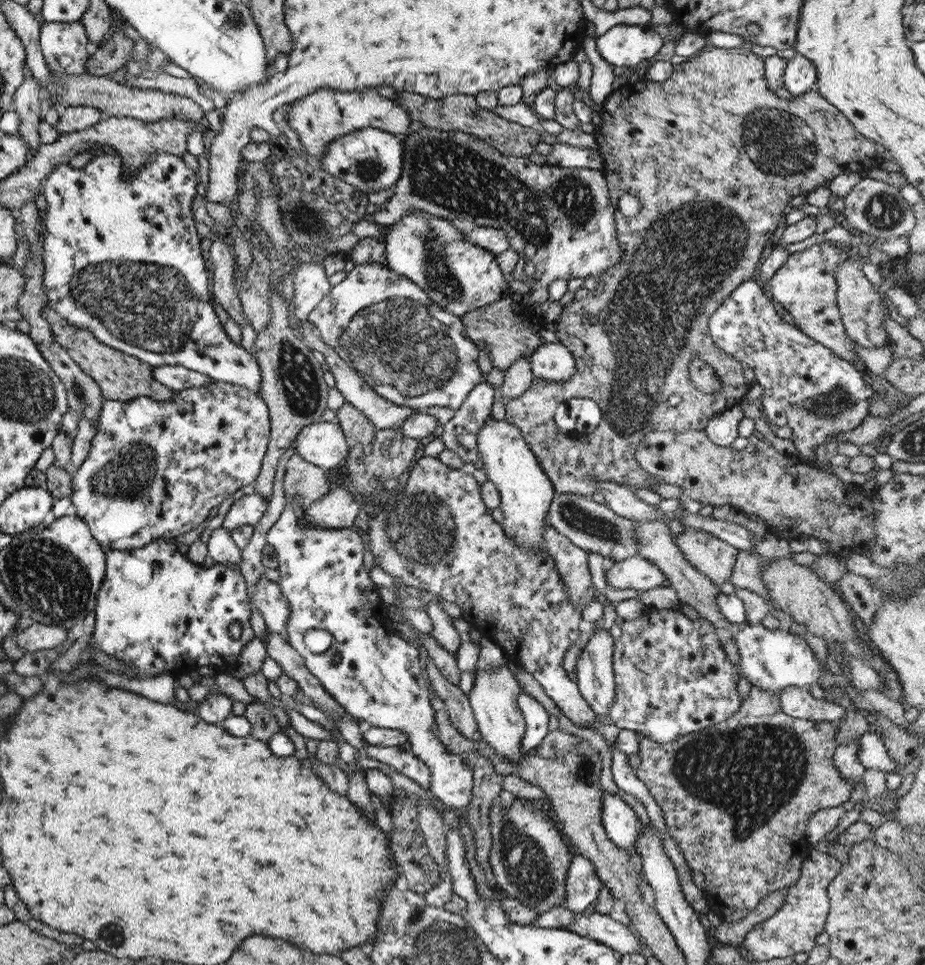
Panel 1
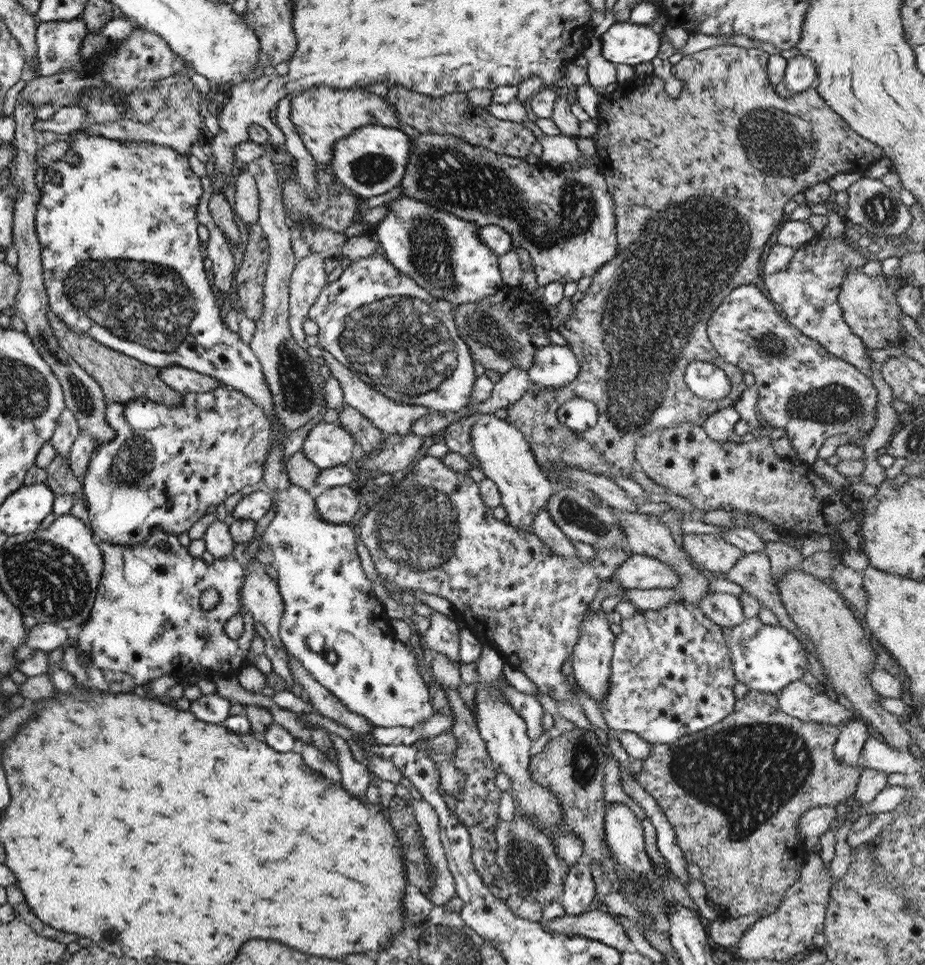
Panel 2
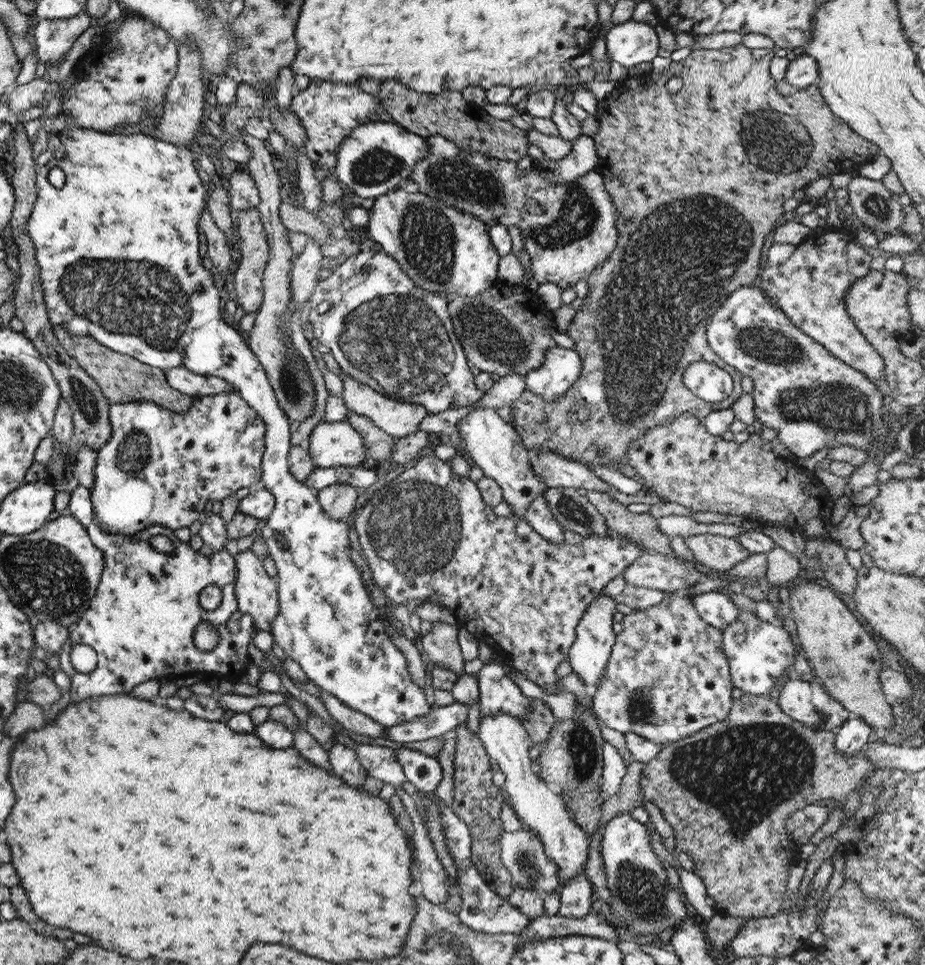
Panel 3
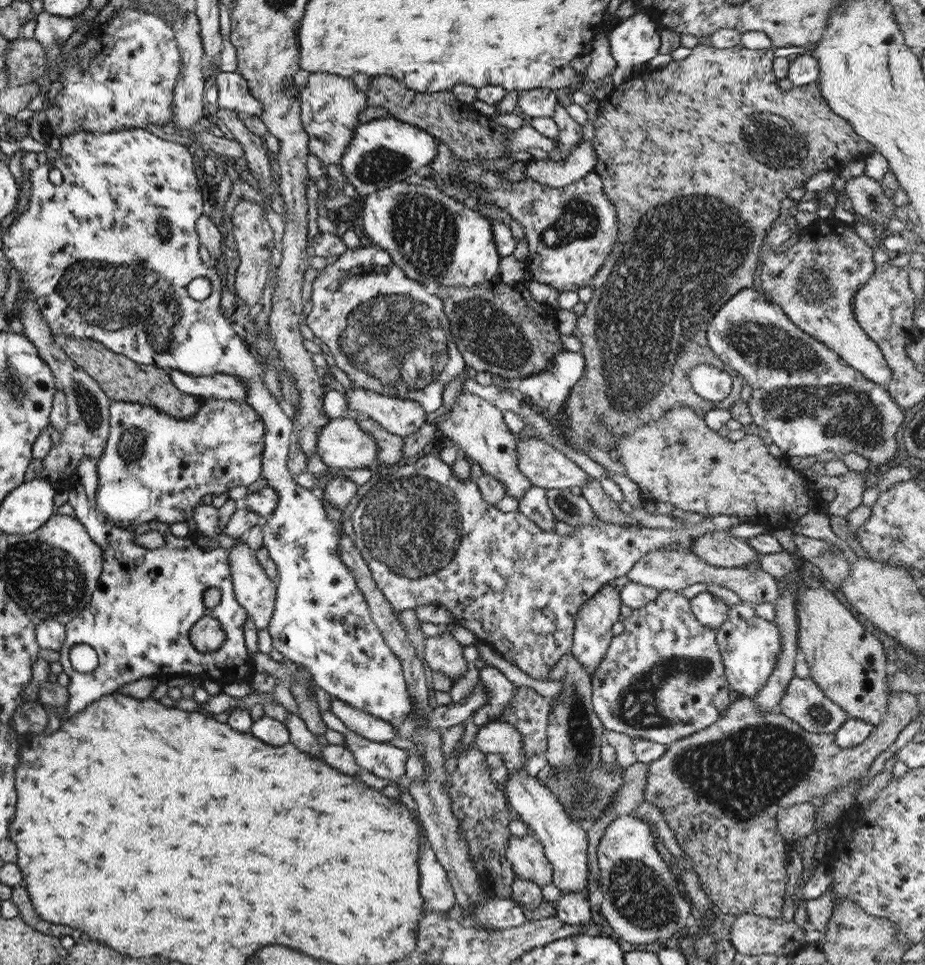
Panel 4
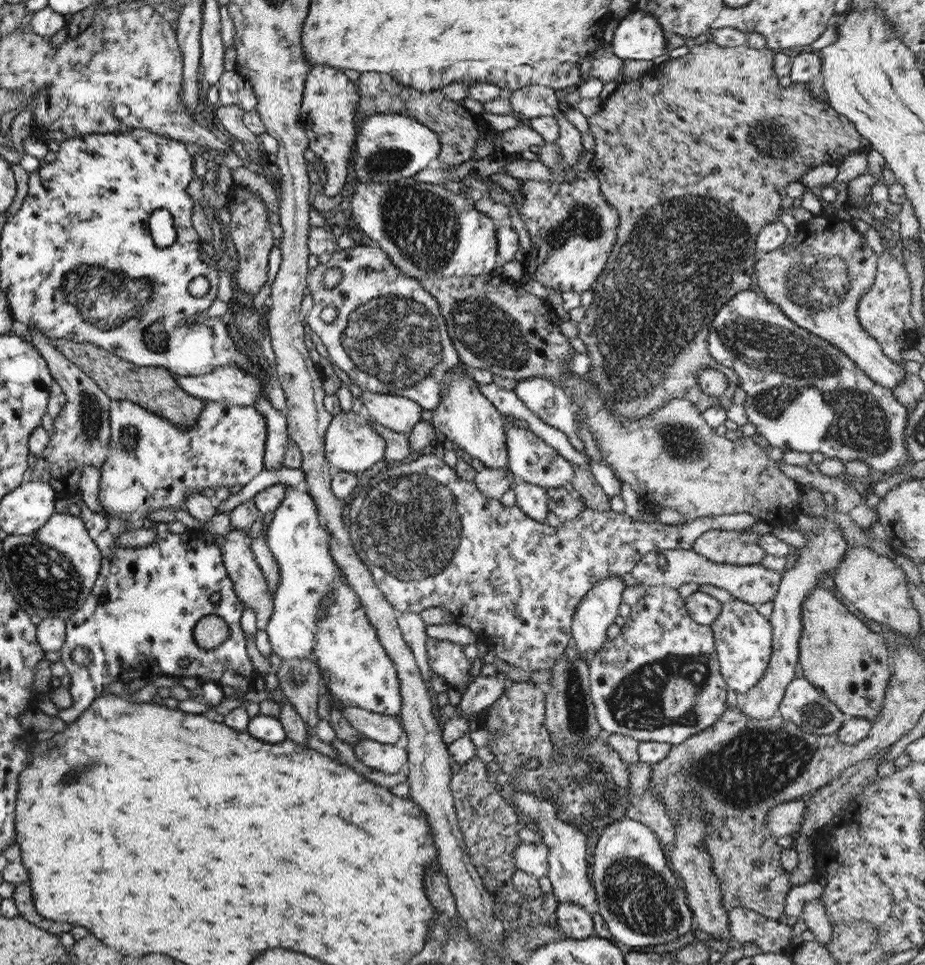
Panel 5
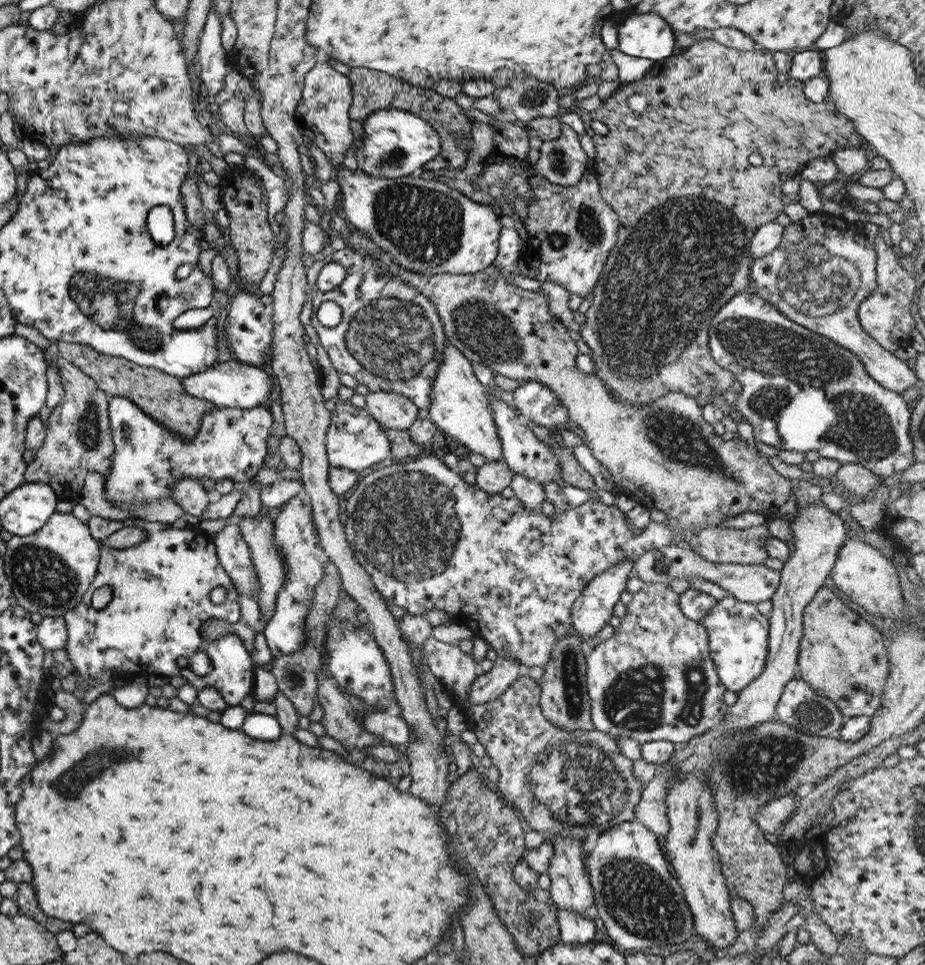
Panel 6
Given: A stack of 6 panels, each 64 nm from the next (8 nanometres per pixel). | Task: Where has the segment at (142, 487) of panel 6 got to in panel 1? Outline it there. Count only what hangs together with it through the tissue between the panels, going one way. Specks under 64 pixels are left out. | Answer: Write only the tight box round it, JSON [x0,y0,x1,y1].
[69,381,270,550]

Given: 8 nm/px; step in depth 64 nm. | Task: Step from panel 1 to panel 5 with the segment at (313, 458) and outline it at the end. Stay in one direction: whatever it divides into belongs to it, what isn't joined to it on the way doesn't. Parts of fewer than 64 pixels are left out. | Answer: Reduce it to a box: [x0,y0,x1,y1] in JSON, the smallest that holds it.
[323,410,384,474]

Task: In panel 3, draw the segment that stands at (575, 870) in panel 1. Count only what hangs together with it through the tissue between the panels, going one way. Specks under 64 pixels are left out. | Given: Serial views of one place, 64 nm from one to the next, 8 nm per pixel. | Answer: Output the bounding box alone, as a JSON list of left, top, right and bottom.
[558,873,594,918]

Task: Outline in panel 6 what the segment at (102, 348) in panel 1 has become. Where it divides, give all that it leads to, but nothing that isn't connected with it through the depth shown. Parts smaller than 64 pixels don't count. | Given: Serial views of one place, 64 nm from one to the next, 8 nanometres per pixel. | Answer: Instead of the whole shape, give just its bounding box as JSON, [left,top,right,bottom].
[53,341,215,439]

